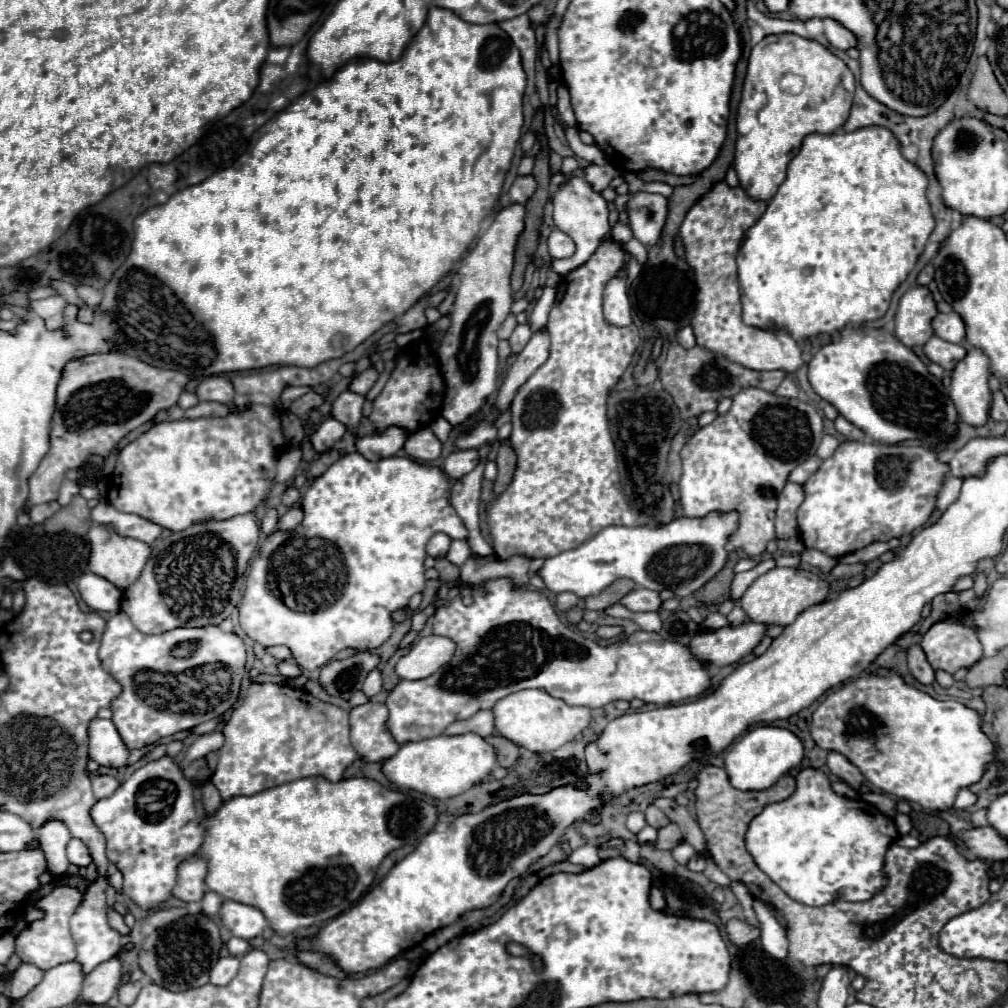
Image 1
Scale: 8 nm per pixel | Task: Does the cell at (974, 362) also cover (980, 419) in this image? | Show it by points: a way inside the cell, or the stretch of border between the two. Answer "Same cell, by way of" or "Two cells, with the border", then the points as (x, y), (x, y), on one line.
Same cell, by way of (983, 378), (973, 401)

